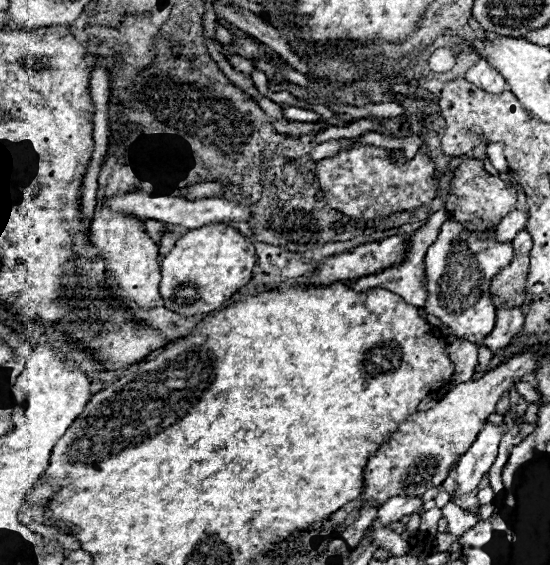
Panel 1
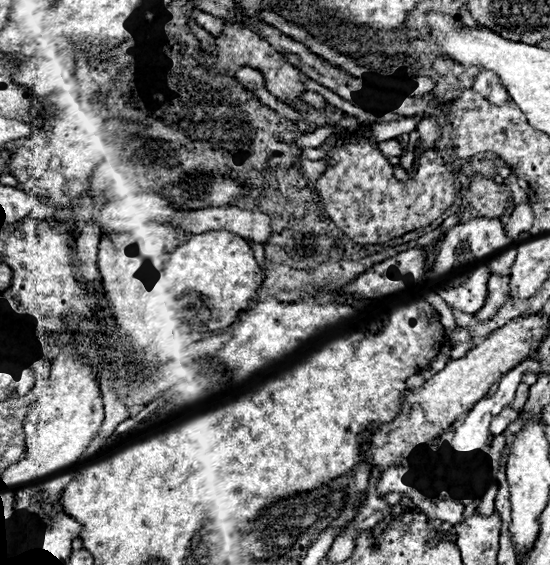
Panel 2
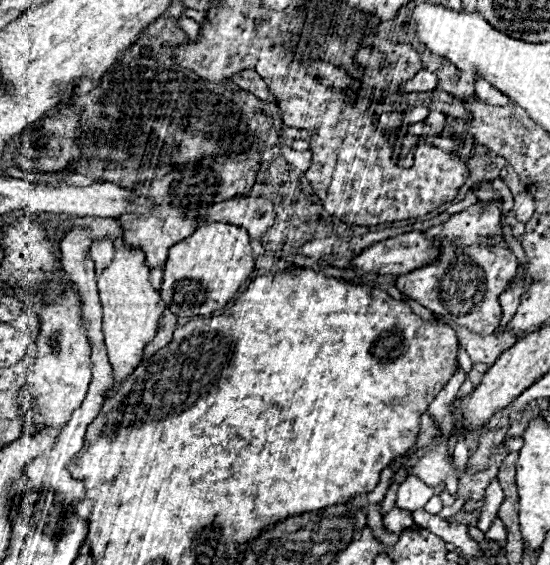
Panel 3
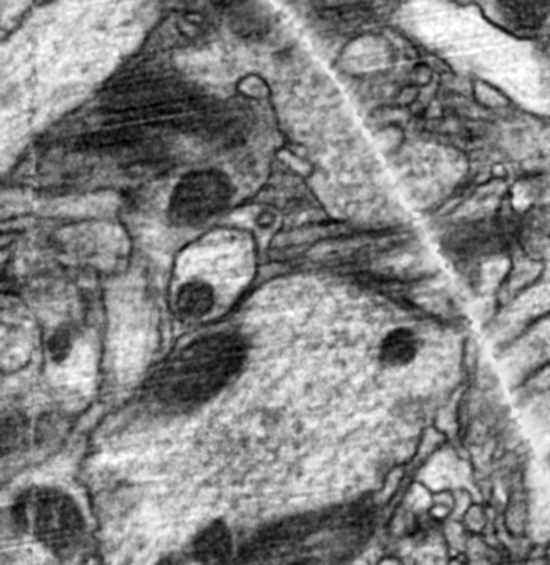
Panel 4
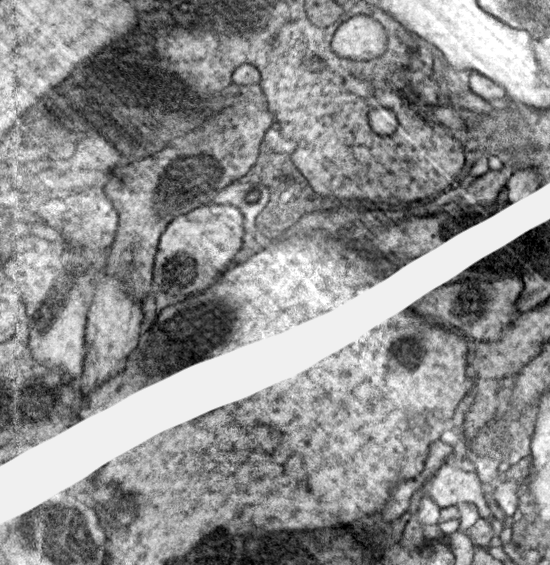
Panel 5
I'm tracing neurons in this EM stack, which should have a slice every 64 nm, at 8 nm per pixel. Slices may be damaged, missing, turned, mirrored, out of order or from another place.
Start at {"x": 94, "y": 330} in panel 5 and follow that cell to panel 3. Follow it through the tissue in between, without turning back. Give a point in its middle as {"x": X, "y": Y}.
{"x": 131, "y": 310}

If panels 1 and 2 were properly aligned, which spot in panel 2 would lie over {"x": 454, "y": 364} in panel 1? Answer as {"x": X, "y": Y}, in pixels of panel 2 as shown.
{"x": 442, "y": 337}

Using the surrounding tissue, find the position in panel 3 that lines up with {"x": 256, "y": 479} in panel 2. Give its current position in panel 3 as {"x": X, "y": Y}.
{"x": 268, "y": 505}

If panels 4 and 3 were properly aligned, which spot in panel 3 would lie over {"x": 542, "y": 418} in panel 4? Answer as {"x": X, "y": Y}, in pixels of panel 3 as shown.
{"x": 548, "y": 423}

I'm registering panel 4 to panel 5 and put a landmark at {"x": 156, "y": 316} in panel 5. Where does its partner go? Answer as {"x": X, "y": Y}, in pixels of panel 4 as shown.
{"x": 173, "y": 344}

